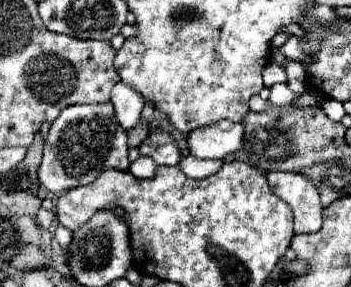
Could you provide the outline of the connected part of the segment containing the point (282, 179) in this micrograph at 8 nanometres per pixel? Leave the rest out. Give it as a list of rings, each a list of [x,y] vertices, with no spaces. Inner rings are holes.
[[[267,173],[269,187],[291,205],[295,215],[295,233],[317,233],[321,229],[321,201],[319,201],[319,189],[311,185],[311,177],[303,177],[301,173]]]

